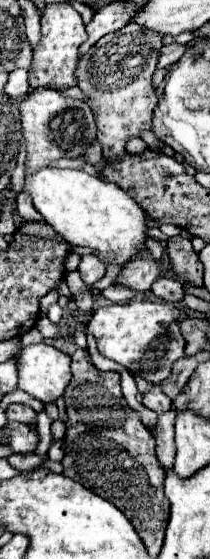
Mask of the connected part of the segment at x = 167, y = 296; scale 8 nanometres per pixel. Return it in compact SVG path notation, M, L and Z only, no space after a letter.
M158 278L152 286L152 292L162 298L164 302L180 302L184 298L184 288L182 282L178 282L176 278Z

